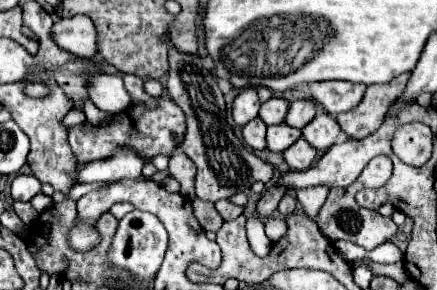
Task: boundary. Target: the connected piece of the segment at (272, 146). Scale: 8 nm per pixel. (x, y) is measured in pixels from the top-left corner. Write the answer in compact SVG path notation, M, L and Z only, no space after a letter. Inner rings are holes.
M280 123L280 125L272 125L268 127L268 133L266 133L266 147L270 151L284 151L288 149L302 133L294 127L288 127L286 123Z

